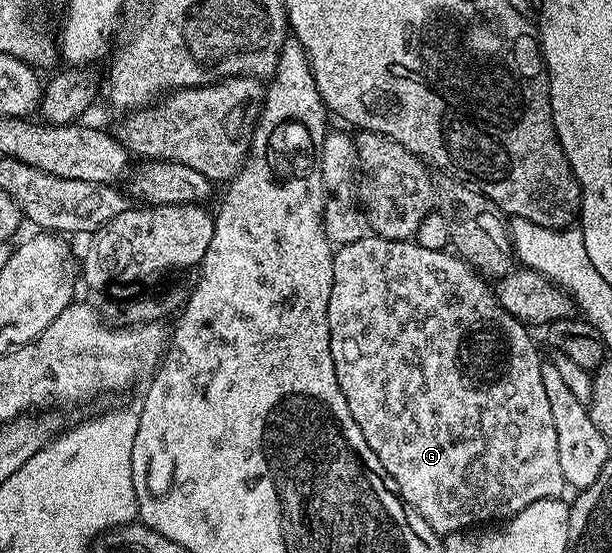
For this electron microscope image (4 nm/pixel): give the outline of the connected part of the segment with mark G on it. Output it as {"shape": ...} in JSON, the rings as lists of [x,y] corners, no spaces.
{"shape":[[[366,233],[359,241],[342,243],[333,253],[333,280],[331,281],[331,301],[327,301],[327,325],[331,333],[331,361],[335,361],[335,377],[339,381],[339,389],[343,389],[343,397],[347,397],[347,409],[351,409],[351,417],[355,417],[355,425],[363,432],[363,441],[371,445],[371,453],[379,457],[383,469],[391,473],[391,481],[395,481],[397,491],[404,499],[406,506],[415,509],[431,529],[442,537],[450,535],[453,531],[464,531],[466,529],[476,528],[478,525],[489,525],[494,521],[504,521],[510,519],[512,515],[517,515],[527,505],[535,505],[535,501],[544,499],[555,499],[564,496],[567,491],[567,484],[563,477],[563,469],[559,465],[559,440],[555,438],[555,420],[551,418],[551,405],[547,402],[547,393],[543,389],[543,373],[541,365],[543,356],[537,352],[537,347],[533,344],[533,339],[529,336],[530,328],[521,320],[516,319],[507,309],[499,305],[496,294],[483,283],[485,282],[464,259],[448,250],[436,251],[435,249],[423,249],[416,241],[407,239],[384,239],[372,233]]]}

